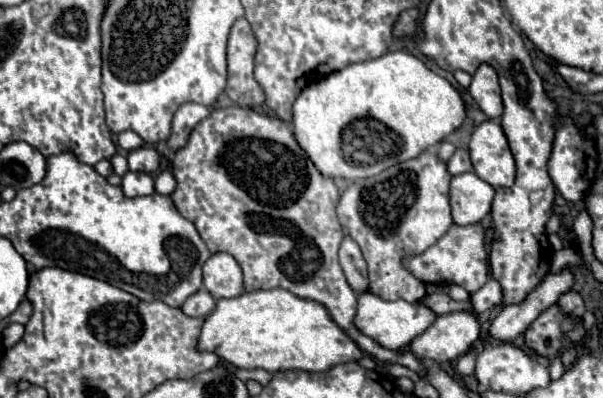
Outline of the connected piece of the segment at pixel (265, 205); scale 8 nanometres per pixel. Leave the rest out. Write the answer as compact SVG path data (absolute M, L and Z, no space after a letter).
M241 106L217 108L209 118L199 122L199 126L189 136L187 146L175 154L173 172L177 188L171 194L171 200L175 202L177 210L197 226L197 232L205 240L211 254L229 252L237 260L243 270L245 292L285 288L299 298L315 300L329 310L331 318L369 356L379 362L403 364L423 376L423 366L419 366L417 356L409 348L399 352L383 348L355 328L353 318L357 314L357 296L347 284L337 260L337 250L343 240L343 230L335 214L339 190L331 178L323 176L315 168L307 152L301 150L287 122Z

